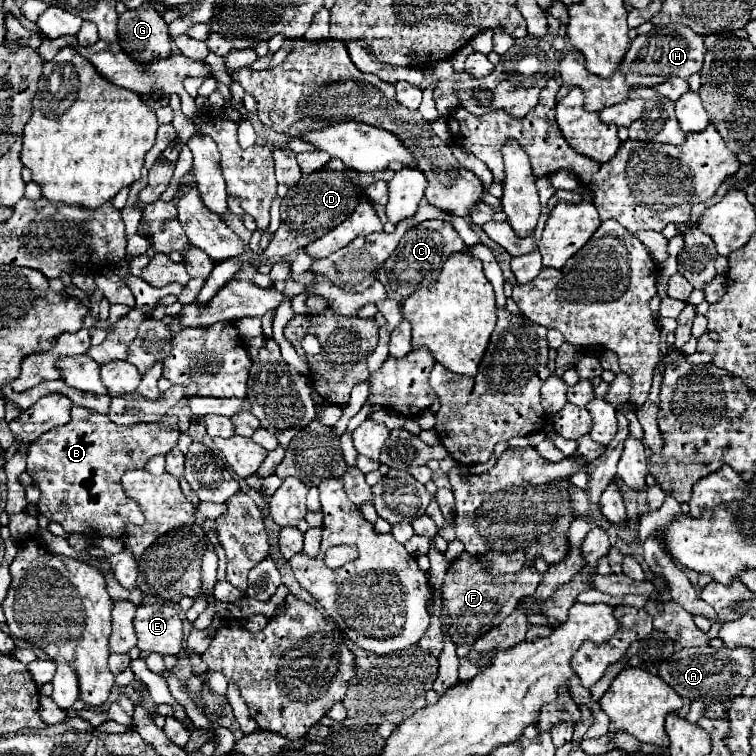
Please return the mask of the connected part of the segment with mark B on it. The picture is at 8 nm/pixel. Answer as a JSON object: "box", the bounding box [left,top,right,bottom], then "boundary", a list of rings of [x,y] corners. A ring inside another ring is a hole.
{"box":[28,407,178,539],"boundary":[[[72,407],[72,419],[68,425],[60,429],[52,429],[36,439],[28,453],[28,473],[32,475],[34,483],[40,487],[40,515],[48,521],[56,521],[68,533],[80,533],[88,537],[114,537],[122,539],[126,525],[144,525],[144,513],[136,501],[126,497],[122,489],[122,475],[128,469],[144,467],[144,463],[154,455],[164,455],[172,451],[178,443],[178,431],[158,427],[156,423],[134,423],[134,425],[116,425],[106,415],[86,409],[86,407]]]}

